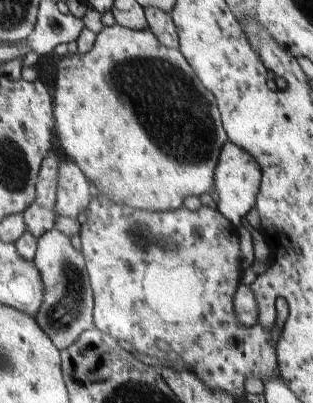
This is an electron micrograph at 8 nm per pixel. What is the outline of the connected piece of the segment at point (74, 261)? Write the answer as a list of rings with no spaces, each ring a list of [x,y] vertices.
[[[52,229],[39,237],[34,263],[38,267],[38,271],[42,273],[42,279],[44,279],[44,303],[35,317],[42,329],[49,334],[54,345],[58,346],[58,349],[68,349],[70,345],[74,345],[82,337],[82,333],[96,327],[95,295],[84,254],[72,245],[72,239],[68,235],[64,235],[58,229]]]

